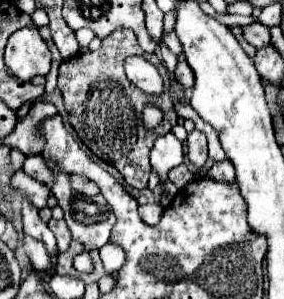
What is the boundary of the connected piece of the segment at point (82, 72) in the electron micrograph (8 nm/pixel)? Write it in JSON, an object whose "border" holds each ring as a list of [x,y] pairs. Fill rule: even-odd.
{"border":[[[114,30],[104,42],[102,48],[88,54],[78,54],[74,60],[64,60],[60,64],[58,76],[58,90],[64,96],[66,110],[70,112],[70,124],[80,136],[80,140],[106,164],[112,164],[126,180],[128,186],[142,190],[148,184],[150,176],[150,148],[154,146],[156,138],[164,132],[148,132],[142,124],[142,106],[148,102],[156,102],[164,114],[174,116],[174,102],[170,98],[170,80],[164,66],[156,60],[160,74],[164,76],[164,92],[162,94],[146,94],[138,86],[134,86],[124,74],[124,60],[128,56],[144,56],[140,50],[136,36],[132,30]],[[130,146],[138,146],[136,162],[130,162]]]}

